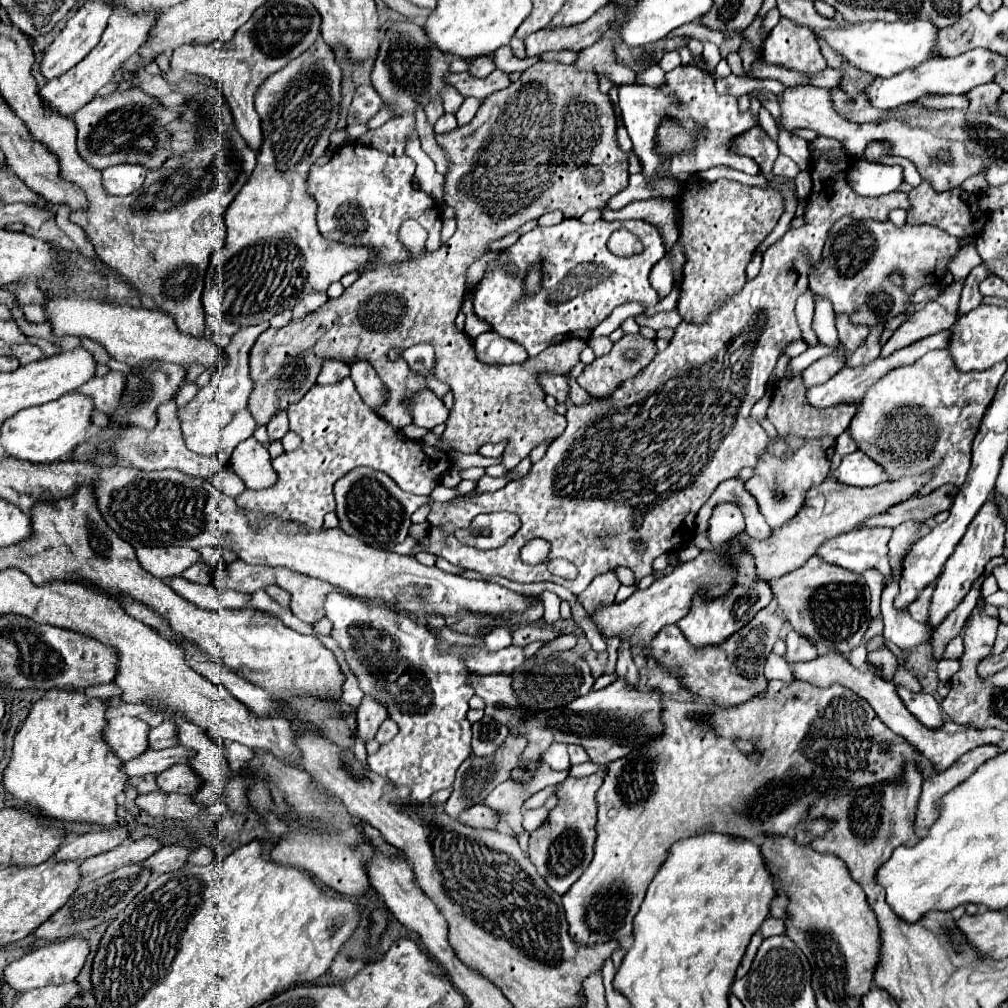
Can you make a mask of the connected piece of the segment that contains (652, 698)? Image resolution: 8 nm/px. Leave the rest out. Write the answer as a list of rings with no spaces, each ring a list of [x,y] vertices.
[[[471,675],[471,685],[475,687],[475,693],[485,699],[485,715],[503,721],[507,729],[527,739],[527,747],[521,753],[521,767],[517,767],[511,773],[511,779],[523,785],[529,785],[535,771],[539,769],[543,761],[543,753],[553,743],[579,743],[585,747],[589,759],[597,765],[607,765],[609,761],[615,761],[619,757],[625,757],[633,747],[639,747],[641,741],[649,741],[649,737],[655,737],[661,733],[661,705],[657,693],[641,693],[627,685],[627,681],[617,679],[611,685],[591,691],[583,697],[573,699],[569,705],[563,705],[561,709],[545,709],[545,711],[533,711],[517,703],[517,695],[513,689],[513,679],[509,675]]]

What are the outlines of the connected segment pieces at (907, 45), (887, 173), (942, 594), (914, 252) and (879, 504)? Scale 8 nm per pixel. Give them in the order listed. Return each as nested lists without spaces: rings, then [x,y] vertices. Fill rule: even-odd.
[[[873,21],[845,25],[843,29],[829,29],[823,31],[823,37],[839,55],[843,55],[857,69],[873,73],[877,77],[893,77],[905,69],[915,69],[921,61],[933,57],[937,33],[939,29],[931,21]]]
[[[855,161],[847,173],[851,187],[859,195],[879,197],[887,195],[903,183],[903,167],[901,165],[881,165],[869,161]]]
[[[989,499],[981,509],[979,513],[975,515],[975,519],[969,523],[967,527],[967,533],[963,535],[963,539],[959,541],[959,545],[955,547],[955,553],[947,559],[945,567],[943,567],[943,575],[939,577],[937,581],[937,589],[933,593],[933,601],[931,601],[931,607],[929,607],[929,625],[935,629],[945,617],[949,611],[953,611],[961,599],[967,595],[967,591],[971,589],[971,583],[983,573],[985,565],[997,557],[997,555],[1003,555],[1003,549],[1005,549],[1005,519],[1001,517],[999,513],[999,503],[997,499]]]
[[[843,217],[841,239],[827,239],[823,261],[809,275],[809,287],[813,293],[827,297],[837,315],[847,315],[855,325],[875,327],[897,315],[909,313],[911,295],[927,283],[939,283],[959,249],[957,237],[933,225],[905,225],[897,229],[891,221],[855,221]],[[893,267],[899,267],[907,275],[907,285],[903,289],[885,279]]]
[[[933,469],[929,473],[921,475],[911,475],[911,477],[901,477],[897,481],[887,481],[875,487],[853,487],[853,485],[837,485],[833,477],[827,477],[821,485],[813,487],[807,493],[805,507],[791,519],[787,521],[781,529],[773,529],[773,535],[769,539],[757,541],[751,537],[741,537],[741,541],[747,543],[747,551],[755,555],[757,563],[757,575],[761,579],[771,581],[773,577],[783,577],[785,573],[805,565],[809,557],[815,555],[815,551],[829,541],[831,537],[837,537],[839,533],[849,533],[857,527],[863,525],[869,517],[881,515],[893,505],[909,499],[911,495],[917,493],[917,489],[925,487],[927,481],[933,479]]]

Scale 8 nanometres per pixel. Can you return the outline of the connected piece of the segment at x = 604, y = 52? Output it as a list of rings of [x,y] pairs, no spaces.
[[[601,39],[595,45],[579,51],[579,57],[573,63],[573,67],[581,71],[593,71],[599,77],[607,77],[617,87],[636,85],[637,75],[615,59],[615,49],[611,39]]]

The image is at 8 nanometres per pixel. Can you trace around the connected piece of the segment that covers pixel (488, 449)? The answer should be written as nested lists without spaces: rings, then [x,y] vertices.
[[[507,441],[498,444],[487,444],[479,449],[479,453],[485,457],[498,458],[503,454],[505,446],[507,446]]]

